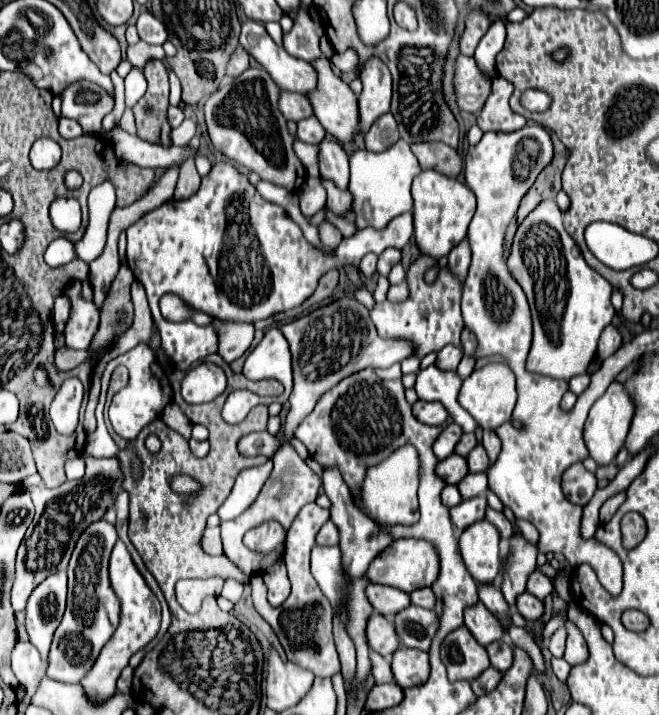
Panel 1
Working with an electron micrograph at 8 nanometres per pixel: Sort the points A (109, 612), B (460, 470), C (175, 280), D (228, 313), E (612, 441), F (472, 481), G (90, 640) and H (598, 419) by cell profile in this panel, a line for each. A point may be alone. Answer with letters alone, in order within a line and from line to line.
A G
B
C D
E H
F

